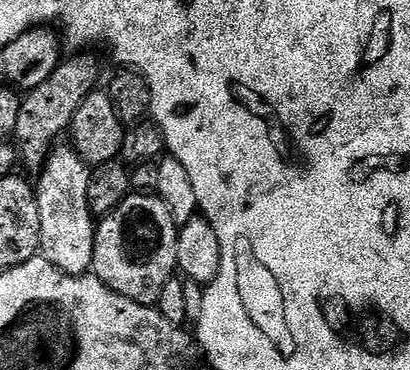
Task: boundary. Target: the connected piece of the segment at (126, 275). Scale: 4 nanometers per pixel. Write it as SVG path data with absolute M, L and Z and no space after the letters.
M131 193L123 198L119 206L114 211L107 213L98 220L95 229L95 252L93 253L93 261L91 262L93 273L101 280L101 282L109 289L113 289L117 293L121 293L121 297L129 297L129 301L137 301L146 307L155 307L161 297L161 289L165 289L165 281L173 278L177 271L177 237L179 236L179 228L175 226L173 217L169 213L169 209L159 200L159 196L154 193Z

